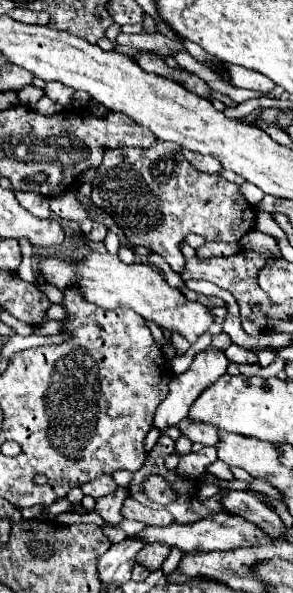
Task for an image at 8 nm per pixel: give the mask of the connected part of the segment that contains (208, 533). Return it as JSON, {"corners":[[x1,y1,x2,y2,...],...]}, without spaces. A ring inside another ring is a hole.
{"corners":[[223,512,221,514,211,514,209,518,199,520,195,524,187,524,187,526,181,526,181,524,171,524,171,526,165,526,165,528,145,526,137,534,137,540,145,540,145,544,161,542,161,544,167,544,171,548,181,550,183,554,185,552,203,552,203,550,211,550,211,552,213,550,235,550,235,548,241,548,241,546,259,544,263,538,267,538,267,534,261,528,257,528,255,524,247,522,241,516,223,514]]}

